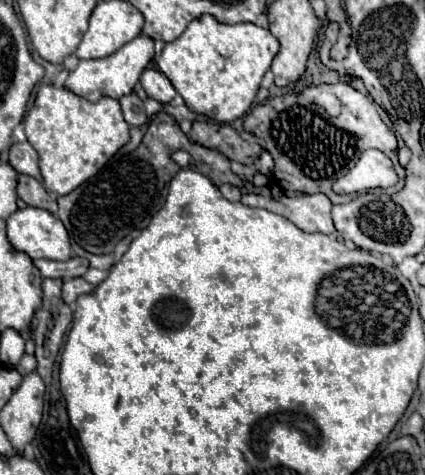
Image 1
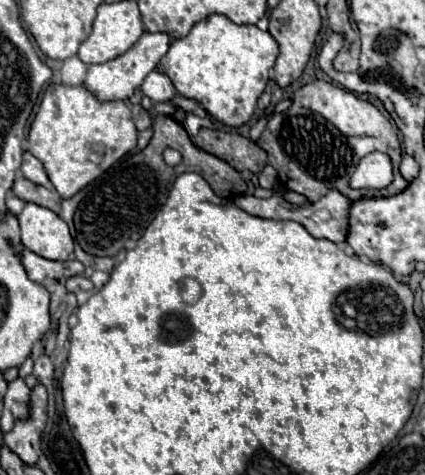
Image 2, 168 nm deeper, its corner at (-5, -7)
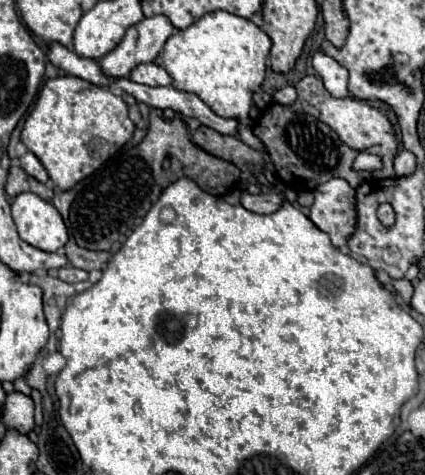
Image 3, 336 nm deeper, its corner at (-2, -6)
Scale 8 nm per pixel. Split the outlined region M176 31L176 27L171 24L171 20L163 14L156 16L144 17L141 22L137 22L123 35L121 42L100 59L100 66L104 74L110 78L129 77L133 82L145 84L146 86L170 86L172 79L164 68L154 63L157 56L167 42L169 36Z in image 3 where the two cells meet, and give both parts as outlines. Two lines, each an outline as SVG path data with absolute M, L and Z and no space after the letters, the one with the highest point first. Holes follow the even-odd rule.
M163 14L144 17L130 26L121 42L100 59L104 74L110 78L128 77L138 64L154 62L174 31L176 27Z
M146 62L138 64L129 73L129 79L138 84L145 84L146 86L170 86L172 79L169 73L164 68L154 62Z

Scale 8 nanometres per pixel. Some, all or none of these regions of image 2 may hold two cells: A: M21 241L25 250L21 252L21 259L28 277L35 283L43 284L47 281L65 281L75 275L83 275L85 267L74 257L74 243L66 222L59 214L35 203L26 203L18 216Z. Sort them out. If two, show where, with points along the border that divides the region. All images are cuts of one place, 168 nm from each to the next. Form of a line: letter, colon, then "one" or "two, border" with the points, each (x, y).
A: two, border (25, 250), (31, 250), (50, 260), (60, 261), (72, 258)

